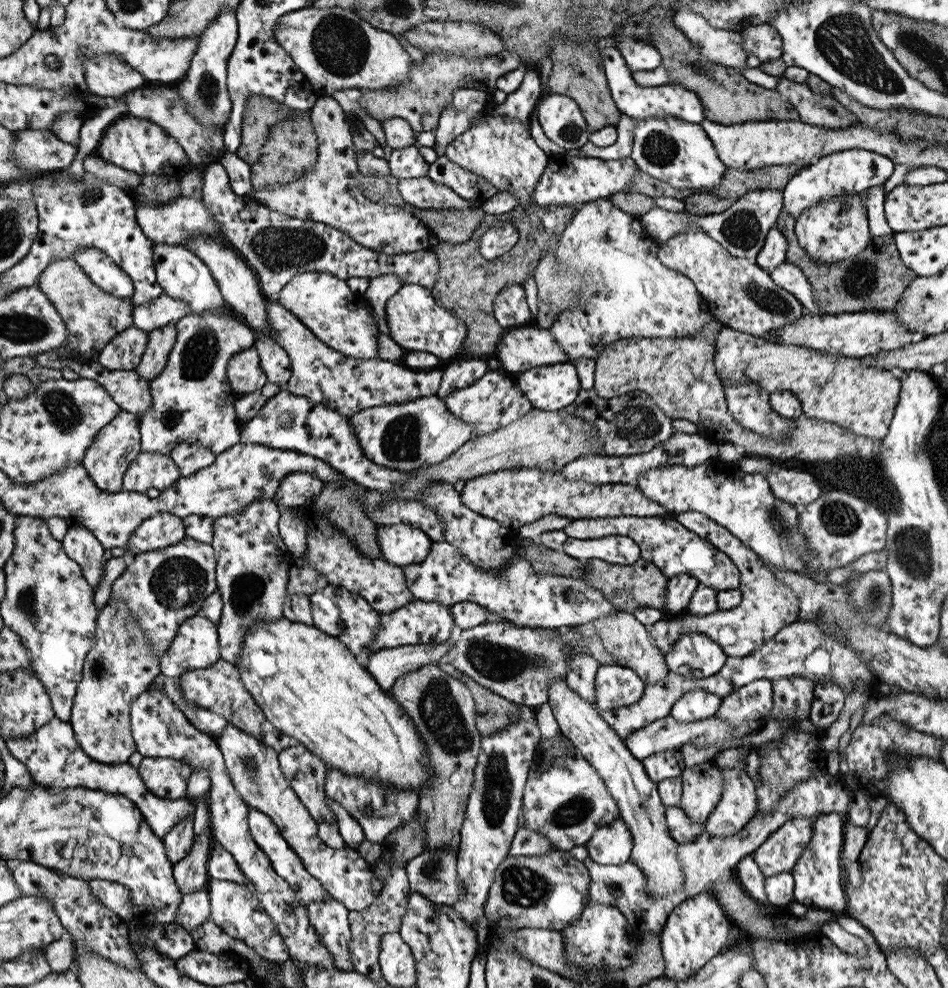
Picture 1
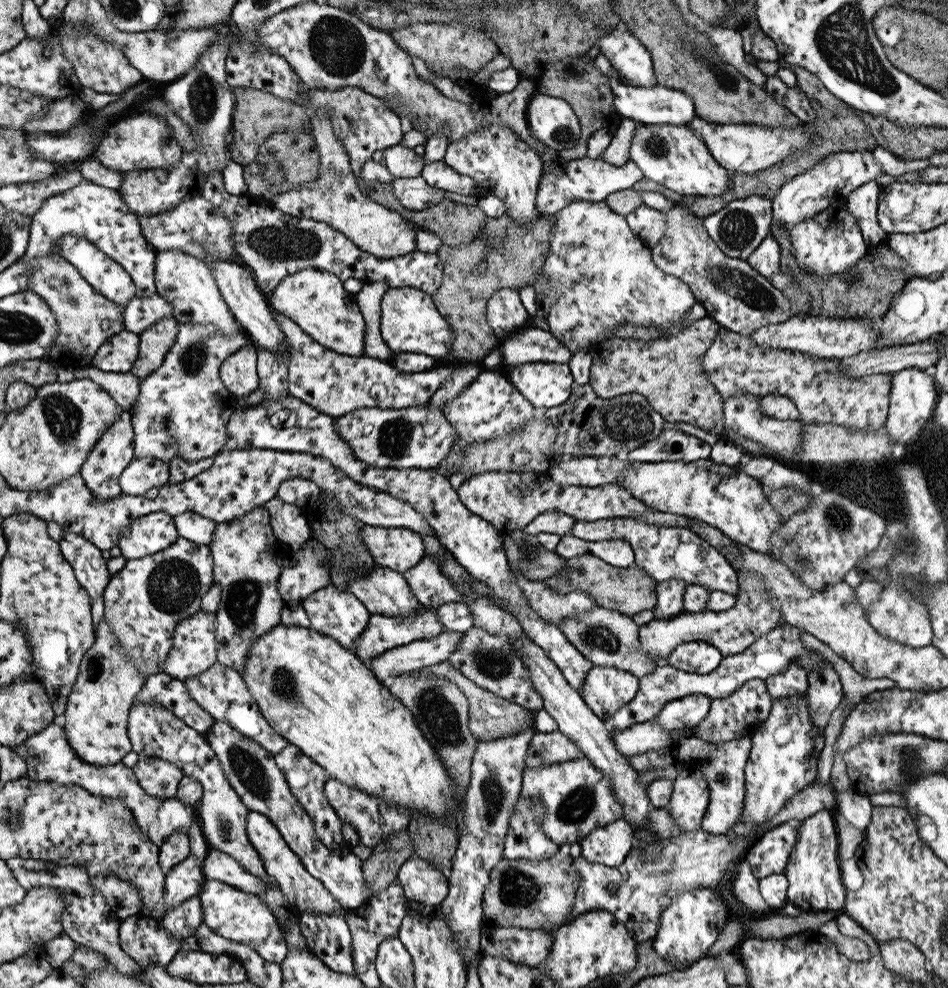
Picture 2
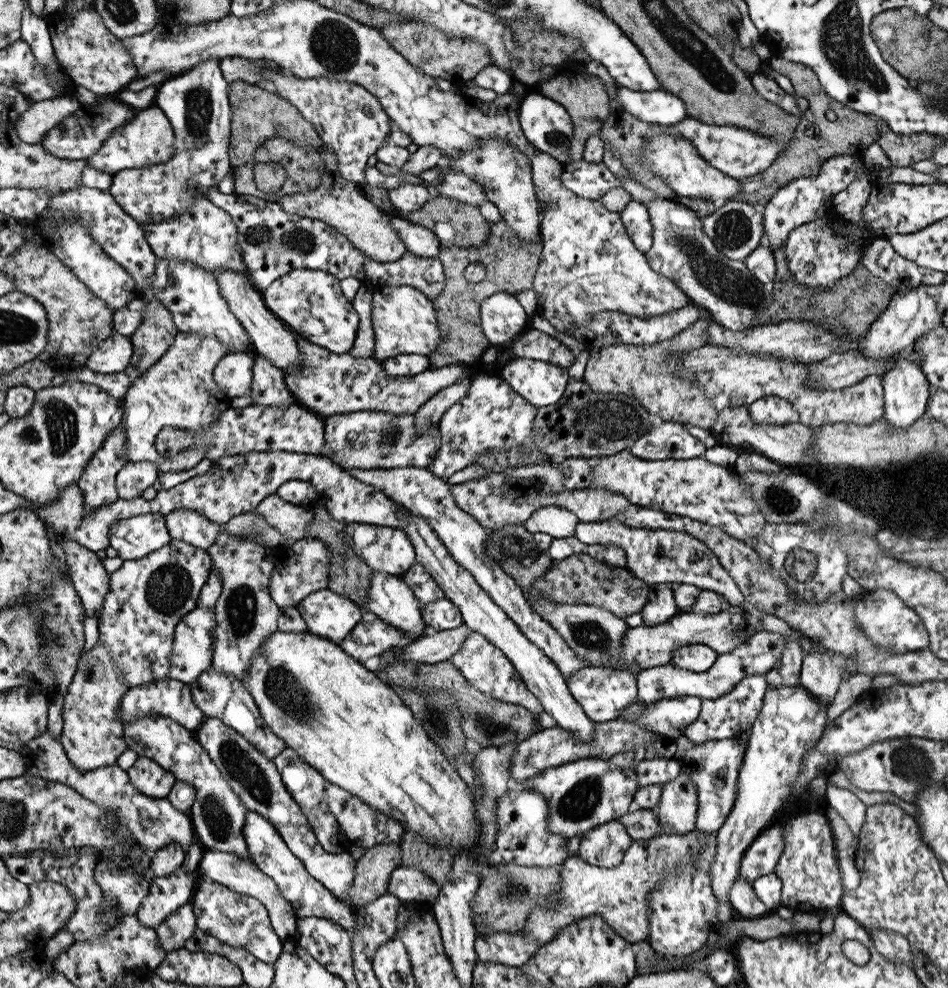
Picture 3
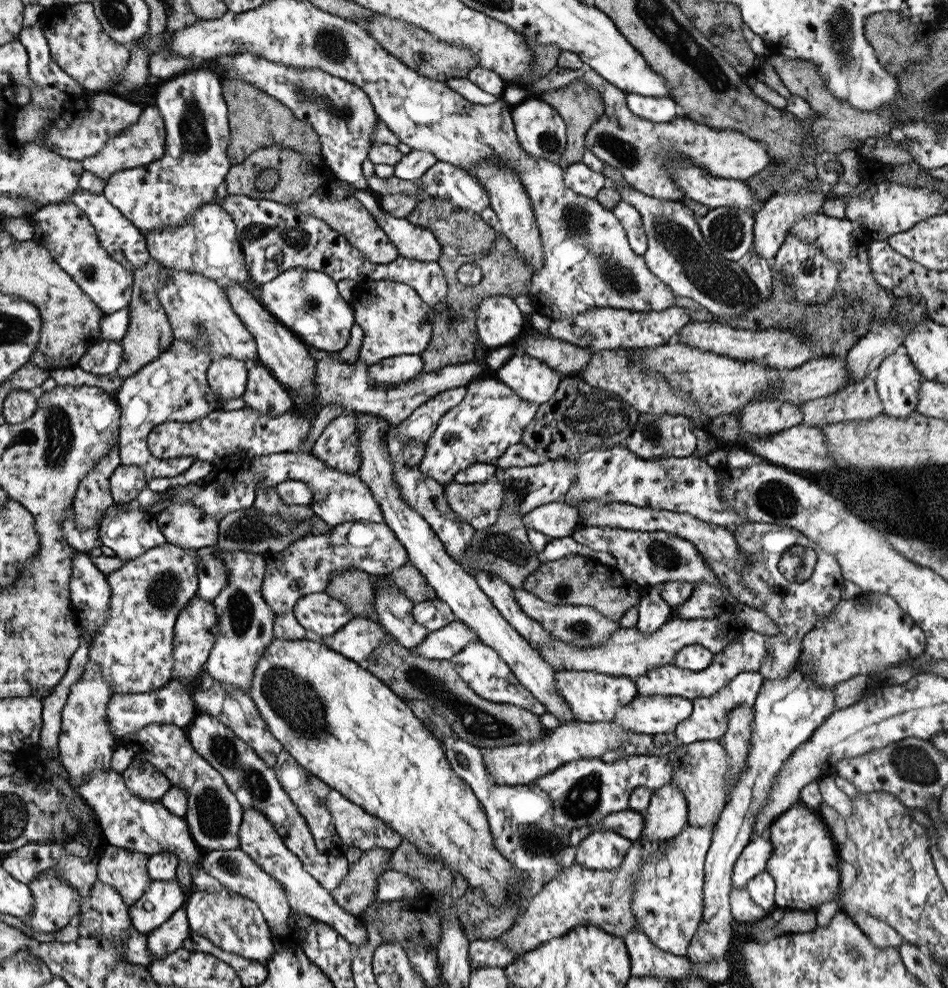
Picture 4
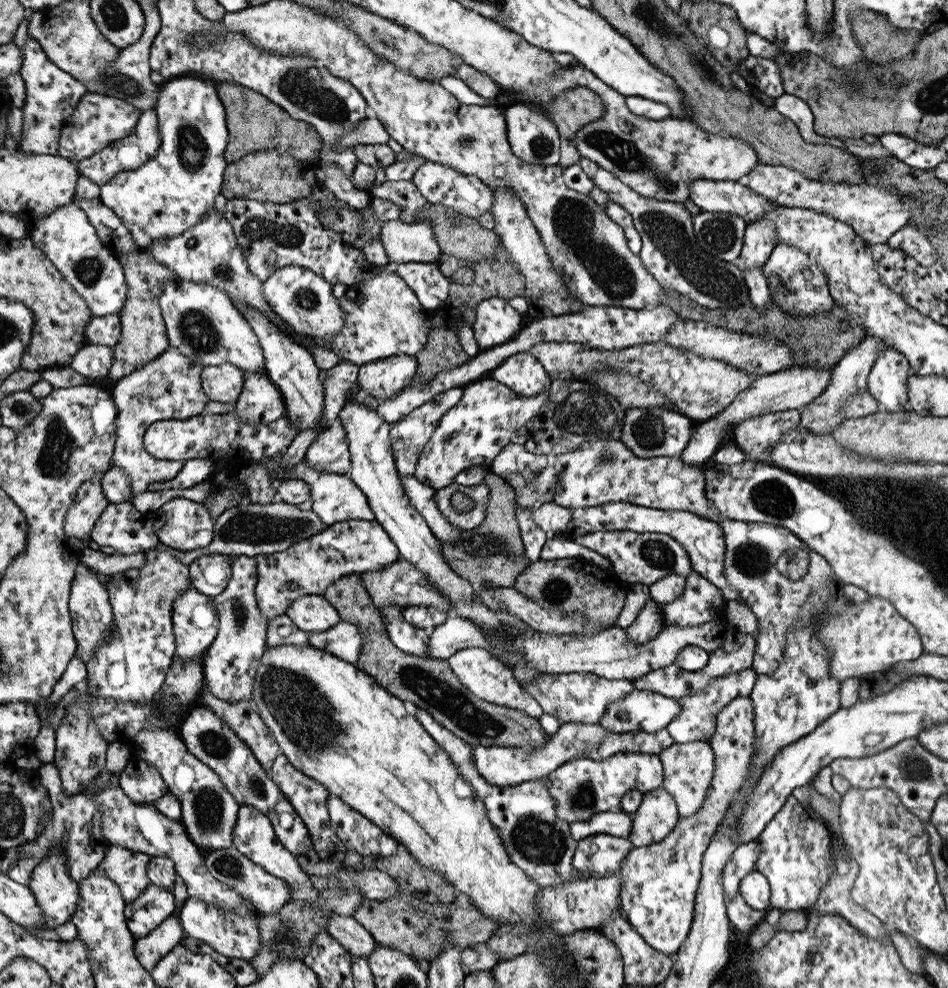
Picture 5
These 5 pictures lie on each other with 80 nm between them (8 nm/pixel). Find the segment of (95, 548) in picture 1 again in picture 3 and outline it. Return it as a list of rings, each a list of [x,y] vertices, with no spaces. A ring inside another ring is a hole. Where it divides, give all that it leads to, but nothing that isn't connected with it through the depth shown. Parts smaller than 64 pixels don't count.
[[[61,538],[61,545],[65,547],[65,554],[68,557],[69,578],[74,582],[84,603],[85,616],[98,616],[99,619],[109,591],[109,572],[106,572],[103,562],[96,556],[96,552],[88,550],[83,544]]]

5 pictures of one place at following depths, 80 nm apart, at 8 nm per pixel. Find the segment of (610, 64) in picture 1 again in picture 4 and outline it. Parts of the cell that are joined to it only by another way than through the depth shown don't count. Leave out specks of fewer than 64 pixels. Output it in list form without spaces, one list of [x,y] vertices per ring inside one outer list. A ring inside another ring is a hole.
[[[627,94],[627,107],[640,118],[650,122],[670,122],[676,115],[677,102],[671,96],[642,96],[641,94]]]

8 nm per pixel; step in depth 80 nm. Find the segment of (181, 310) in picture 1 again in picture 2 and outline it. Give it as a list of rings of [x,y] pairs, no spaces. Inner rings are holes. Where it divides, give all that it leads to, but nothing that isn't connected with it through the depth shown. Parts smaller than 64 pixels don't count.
[[[159,294],[150,297],[134,297],[125,305],[125,330],[138,335],[146,328],[160,322],[166,316],[174,318],[171,302]]]

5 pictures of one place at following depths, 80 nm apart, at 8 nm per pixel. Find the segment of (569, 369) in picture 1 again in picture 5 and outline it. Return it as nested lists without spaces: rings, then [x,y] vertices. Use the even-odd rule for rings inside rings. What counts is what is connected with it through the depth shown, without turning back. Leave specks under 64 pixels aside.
[[[529,351],[509,356],[489,377],[525,397],[536,396],[554,385],[543,364]]]

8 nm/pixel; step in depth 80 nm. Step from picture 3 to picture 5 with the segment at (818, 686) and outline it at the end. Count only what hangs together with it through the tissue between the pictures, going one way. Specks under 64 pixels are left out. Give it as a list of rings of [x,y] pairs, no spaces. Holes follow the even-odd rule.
[[[865,596],[864,600],[849,603],[845,614],[835,614],[819,627],[819,641],[831,652],[828,670],[834,680],[840,682],[848,678],[858,678],[862,674],[884,672],[896,663],[914,661],[923,653],[923,644],[918,631],[903,616],[897,613],[894,605],[886,598]]]

